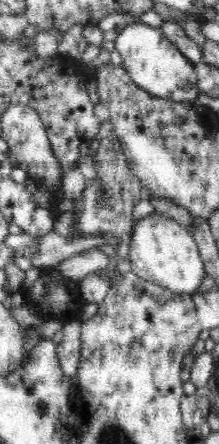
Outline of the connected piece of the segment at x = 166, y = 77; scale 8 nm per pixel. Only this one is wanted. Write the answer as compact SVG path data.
M141 21L124 27L114 41L122 57L122 67L131 79L154 96L173 101L196 101L200 93L195 64L171 43L161 28L151 27Z

